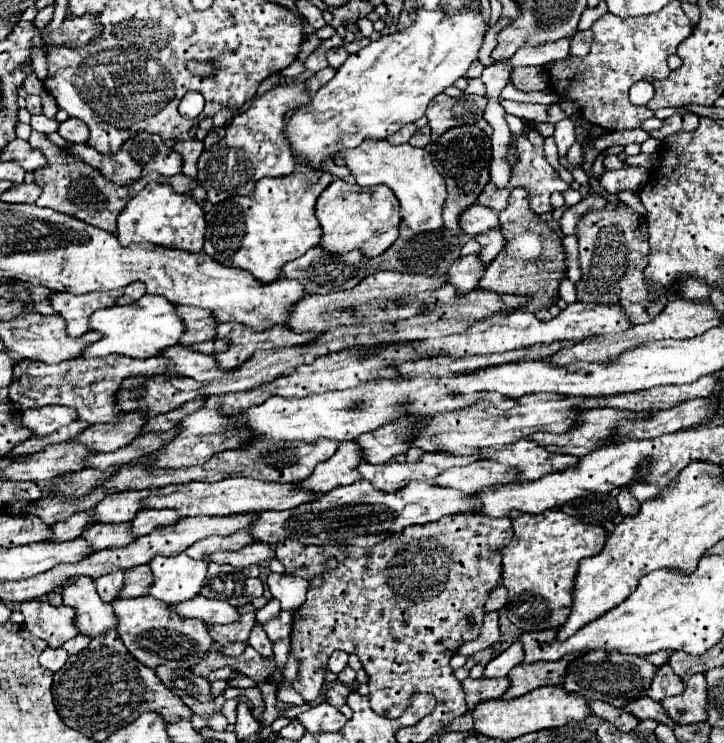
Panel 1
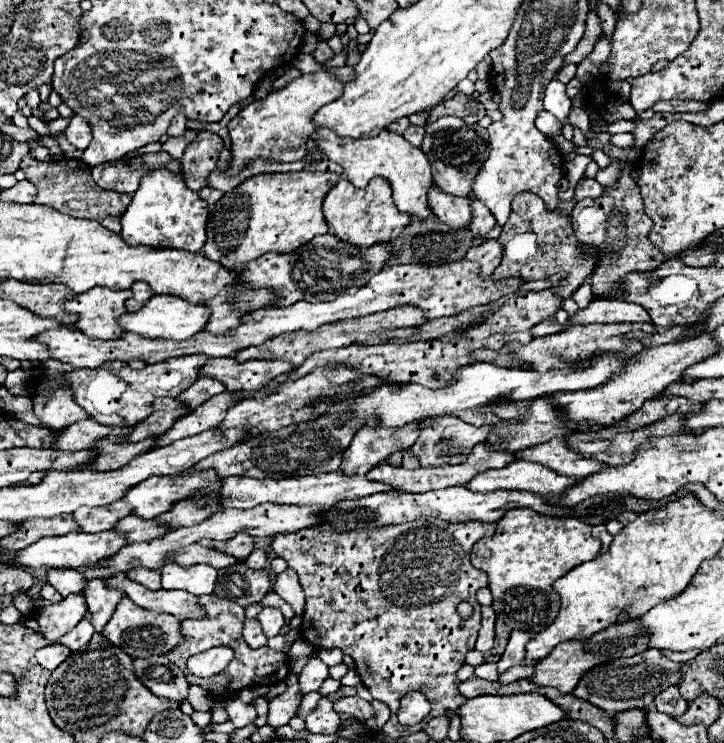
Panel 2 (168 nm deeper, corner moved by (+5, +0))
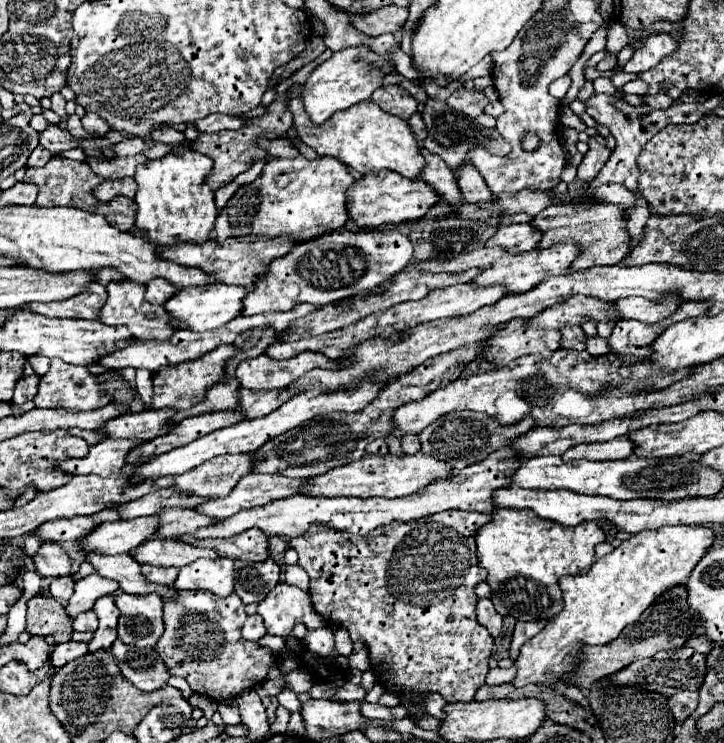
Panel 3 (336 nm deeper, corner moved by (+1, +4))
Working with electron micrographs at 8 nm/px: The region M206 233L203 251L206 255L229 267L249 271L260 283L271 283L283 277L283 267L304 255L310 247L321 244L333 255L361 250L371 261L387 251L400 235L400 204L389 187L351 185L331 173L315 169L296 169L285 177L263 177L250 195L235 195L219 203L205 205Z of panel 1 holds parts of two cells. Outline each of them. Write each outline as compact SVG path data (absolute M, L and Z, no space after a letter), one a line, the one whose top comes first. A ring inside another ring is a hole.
M296 169L285 177L263 177L250 195L235 195L219 203L205 205L206 233L203 251L206 255L229 267L249 271L260 283L271 283L283 277L283 267L304 255L310 247L320 244L322 229L316 217L316 201L334 181L331 173L315 169Z
M335 178L316 201L316 217L322 229L320 244L333 255L361 250L371 261L387 251L400 235L400 204L389 187L361 187Z

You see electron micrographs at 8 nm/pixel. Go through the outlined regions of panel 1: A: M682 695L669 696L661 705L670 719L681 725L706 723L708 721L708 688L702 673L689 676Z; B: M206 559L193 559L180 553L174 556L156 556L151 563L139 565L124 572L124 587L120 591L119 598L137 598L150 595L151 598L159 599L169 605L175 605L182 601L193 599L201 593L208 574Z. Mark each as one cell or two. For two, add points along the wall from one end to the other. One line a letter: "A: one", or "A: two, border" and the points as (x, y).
A: one
B: two, border (149, 564), (148, 567), (152, 576), (149, 594)

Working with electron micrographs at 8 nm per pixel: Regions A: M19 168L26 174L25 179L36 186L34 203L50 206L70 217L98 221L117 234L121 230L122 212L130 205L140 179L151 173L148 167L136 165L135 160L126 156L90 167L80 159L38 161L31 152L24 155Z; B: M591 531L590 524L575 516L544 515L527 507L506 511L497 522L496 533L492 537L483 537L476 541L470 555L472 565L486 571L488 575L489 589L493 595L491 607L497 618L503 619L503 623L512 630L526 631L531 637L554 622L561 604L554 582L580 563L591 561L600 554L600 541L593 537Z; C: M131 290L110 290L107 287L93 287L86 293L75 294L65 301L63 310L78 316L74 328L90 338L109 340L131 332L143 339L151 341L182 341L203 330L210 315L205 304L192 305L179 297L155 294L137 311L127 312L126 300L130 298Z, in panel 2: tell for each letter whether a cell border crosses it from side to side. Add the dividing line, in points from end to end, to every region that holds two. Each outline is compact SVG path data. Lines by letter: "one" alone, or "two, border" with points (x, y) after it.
A: two, border (91, 167), (90, 173), (93, 180), (102, 188), (132, 194)
B: one
C: two, border (126, 312), (120, 314), (115, 321), (124, 332)

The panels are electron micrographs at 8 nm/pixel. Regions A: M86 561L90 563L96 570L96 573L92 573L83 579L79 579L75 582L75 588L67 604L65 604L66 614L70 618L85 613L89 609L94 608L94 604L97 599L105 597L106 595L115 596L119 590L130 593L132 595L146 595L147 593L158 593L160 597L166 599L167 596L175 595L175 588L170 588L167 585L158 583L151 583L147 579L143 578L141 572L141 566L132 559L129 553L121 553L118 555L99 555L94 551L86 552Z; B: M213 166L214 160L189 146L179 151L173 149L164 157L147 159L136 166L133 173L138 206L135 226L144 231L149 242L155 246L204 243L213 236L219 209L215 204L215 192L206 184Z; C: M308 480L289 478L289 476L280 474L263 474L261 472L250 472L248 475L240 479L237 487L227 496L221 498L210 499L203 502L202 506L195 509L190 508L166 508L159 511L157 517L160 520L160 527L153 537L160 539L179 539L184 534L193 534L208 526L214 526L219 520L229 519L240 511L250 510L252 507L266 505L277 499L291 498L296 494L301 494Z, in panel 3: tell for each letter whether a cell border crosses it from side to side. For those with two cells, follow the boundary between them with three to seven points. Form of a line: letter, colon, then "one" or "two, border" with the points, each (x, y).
A: two, border (95, 573), (115, 580), (119, 585), (119, 589)
B: one
C: two, border (194, 510), (207, 515), (219, 519)

